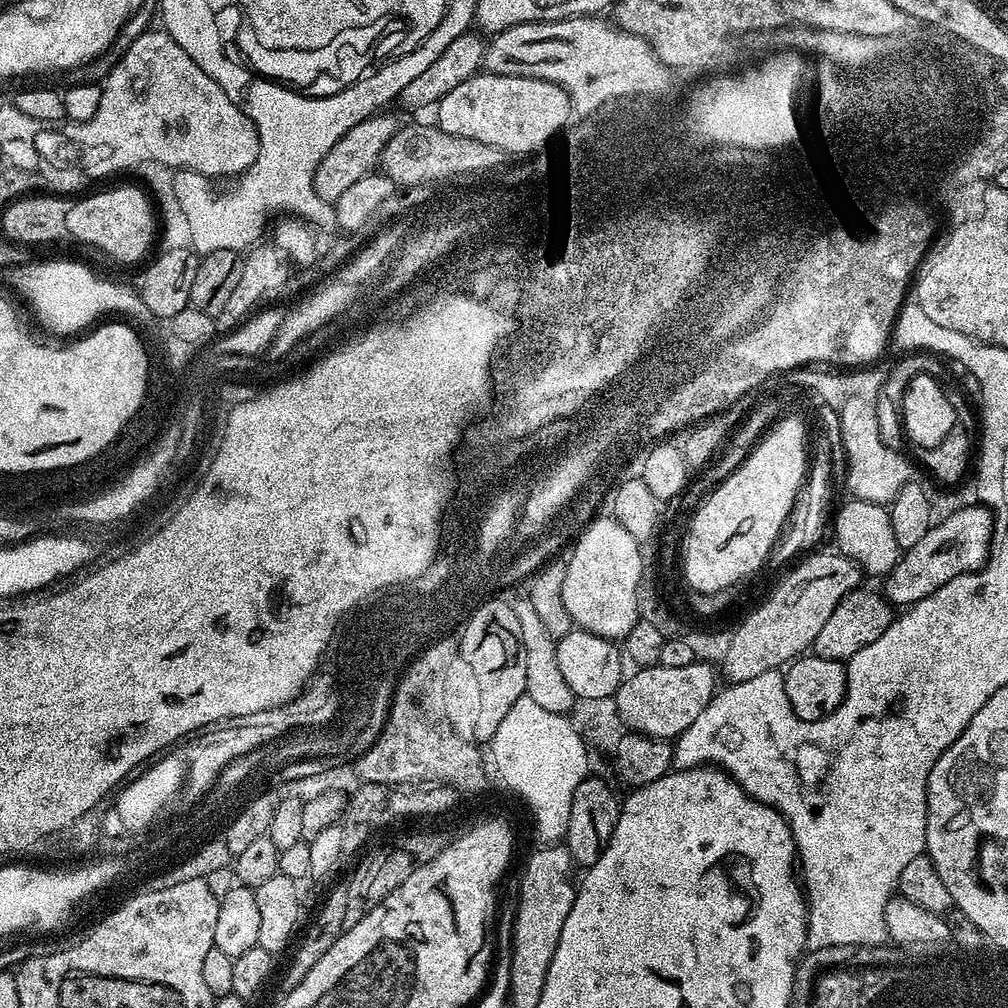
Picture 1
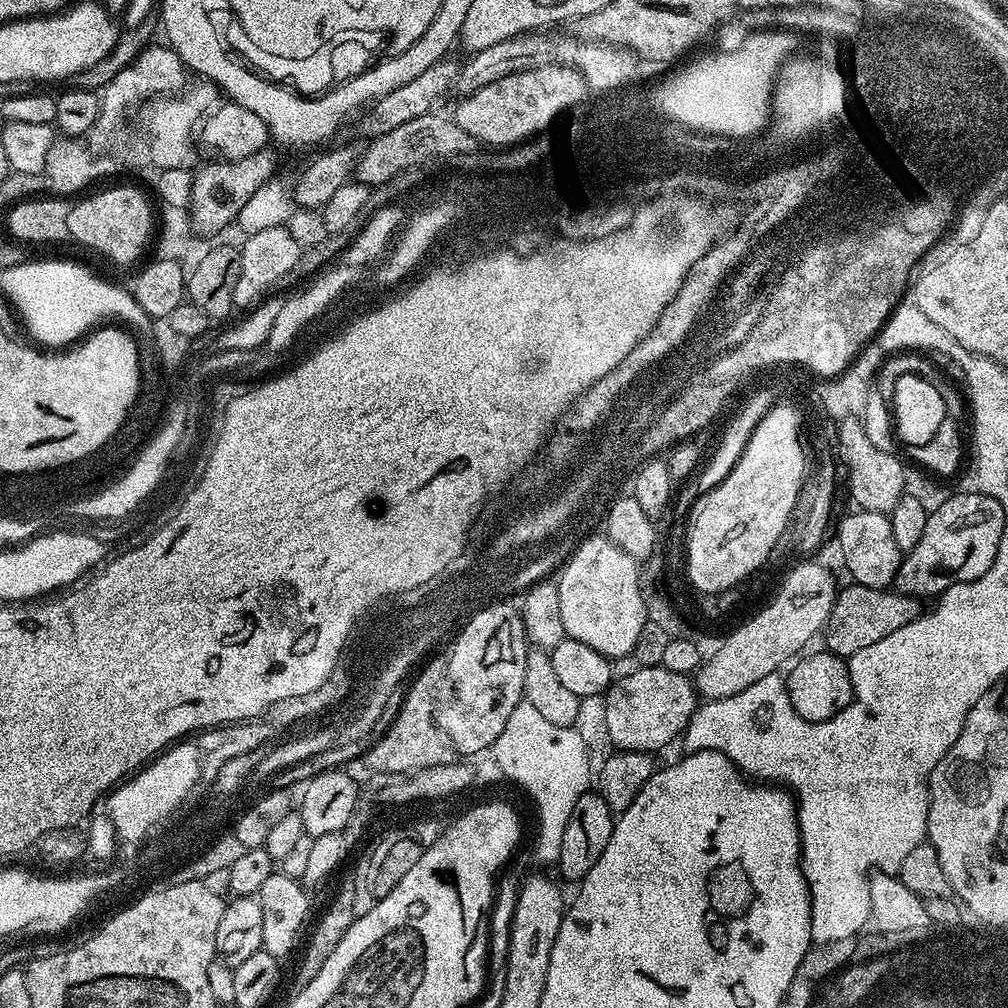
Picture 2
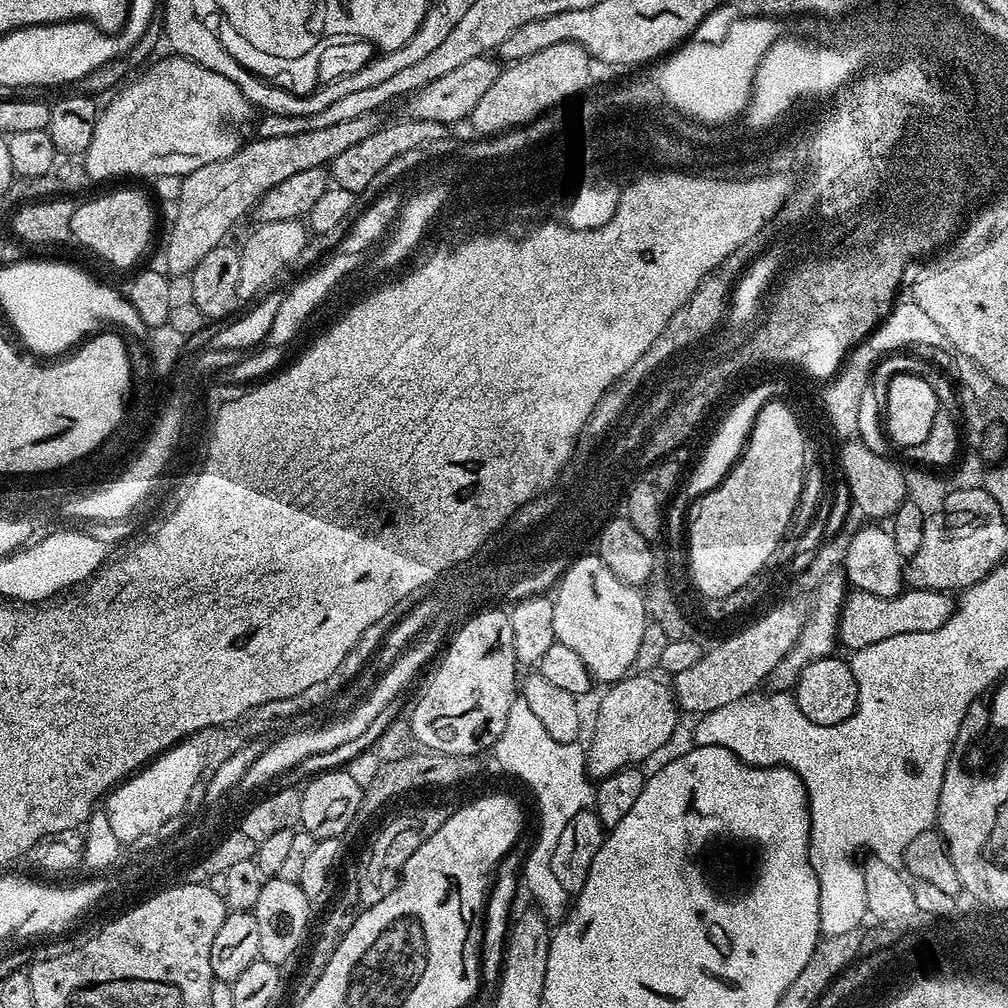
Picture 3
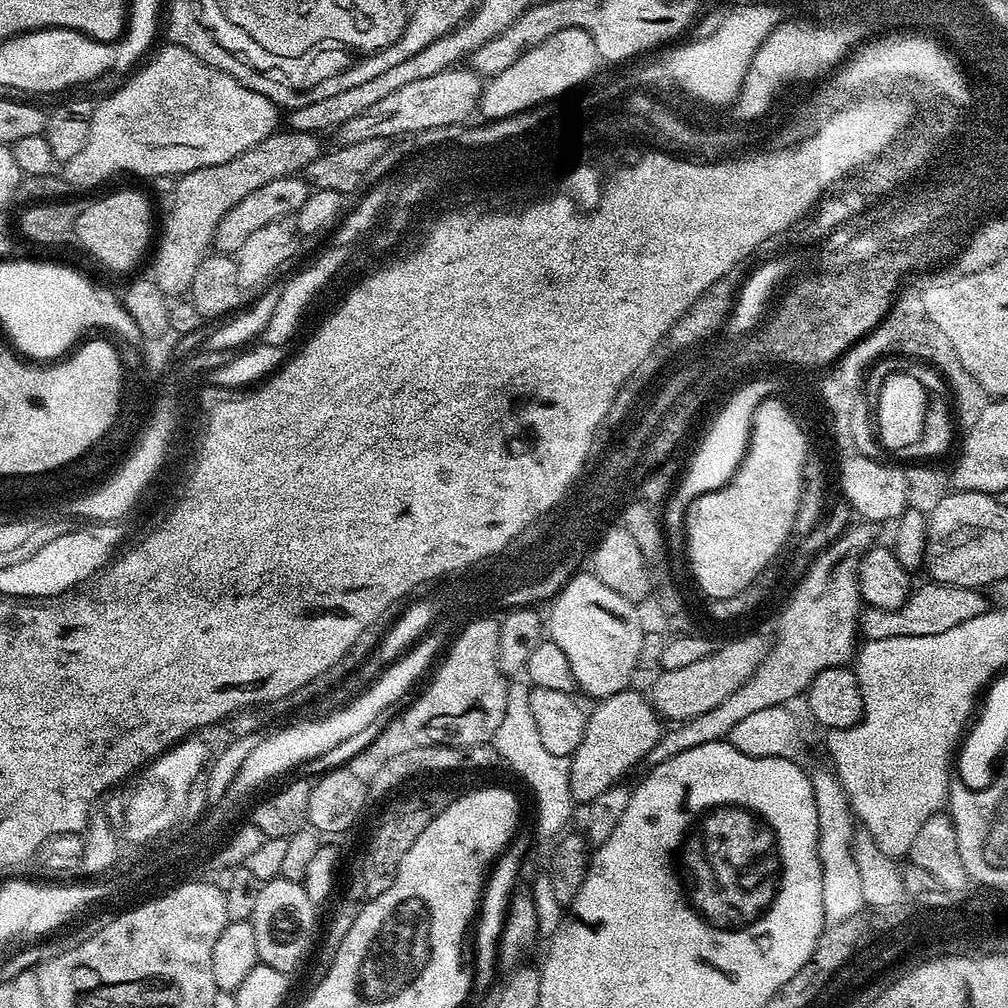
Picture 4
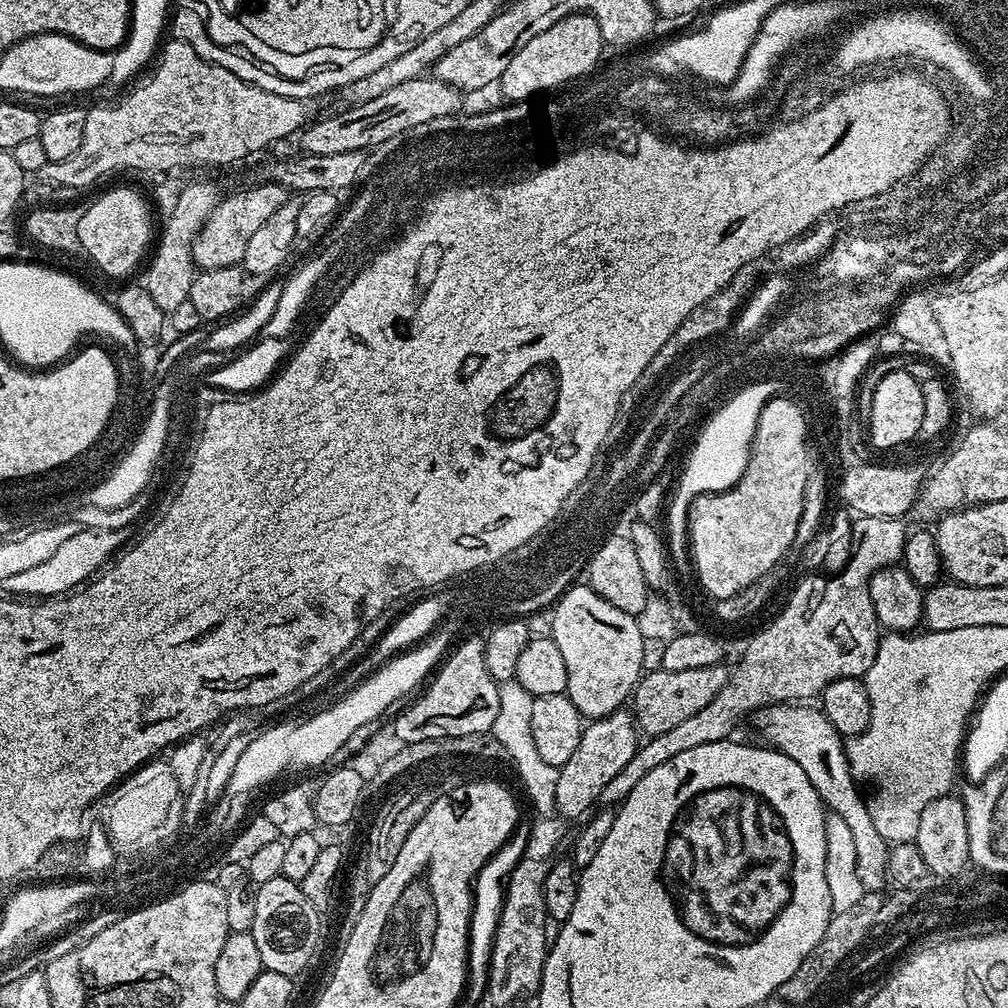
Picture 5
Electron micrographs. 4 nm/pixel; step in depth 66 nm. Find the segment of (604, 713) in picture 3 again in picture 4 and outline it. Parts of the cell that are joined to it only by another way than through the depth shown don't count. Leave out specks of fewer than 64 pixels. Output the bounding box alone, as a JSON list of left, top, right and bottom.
[568,690,662,806]

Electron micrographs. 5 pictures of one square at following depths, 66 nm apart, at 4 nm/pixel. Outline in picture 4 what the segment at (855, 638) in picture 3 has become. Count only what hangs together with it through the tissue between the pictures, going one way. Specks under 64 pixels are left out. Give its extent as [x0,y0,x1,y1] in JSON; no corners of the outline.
[859,582,990,641]

